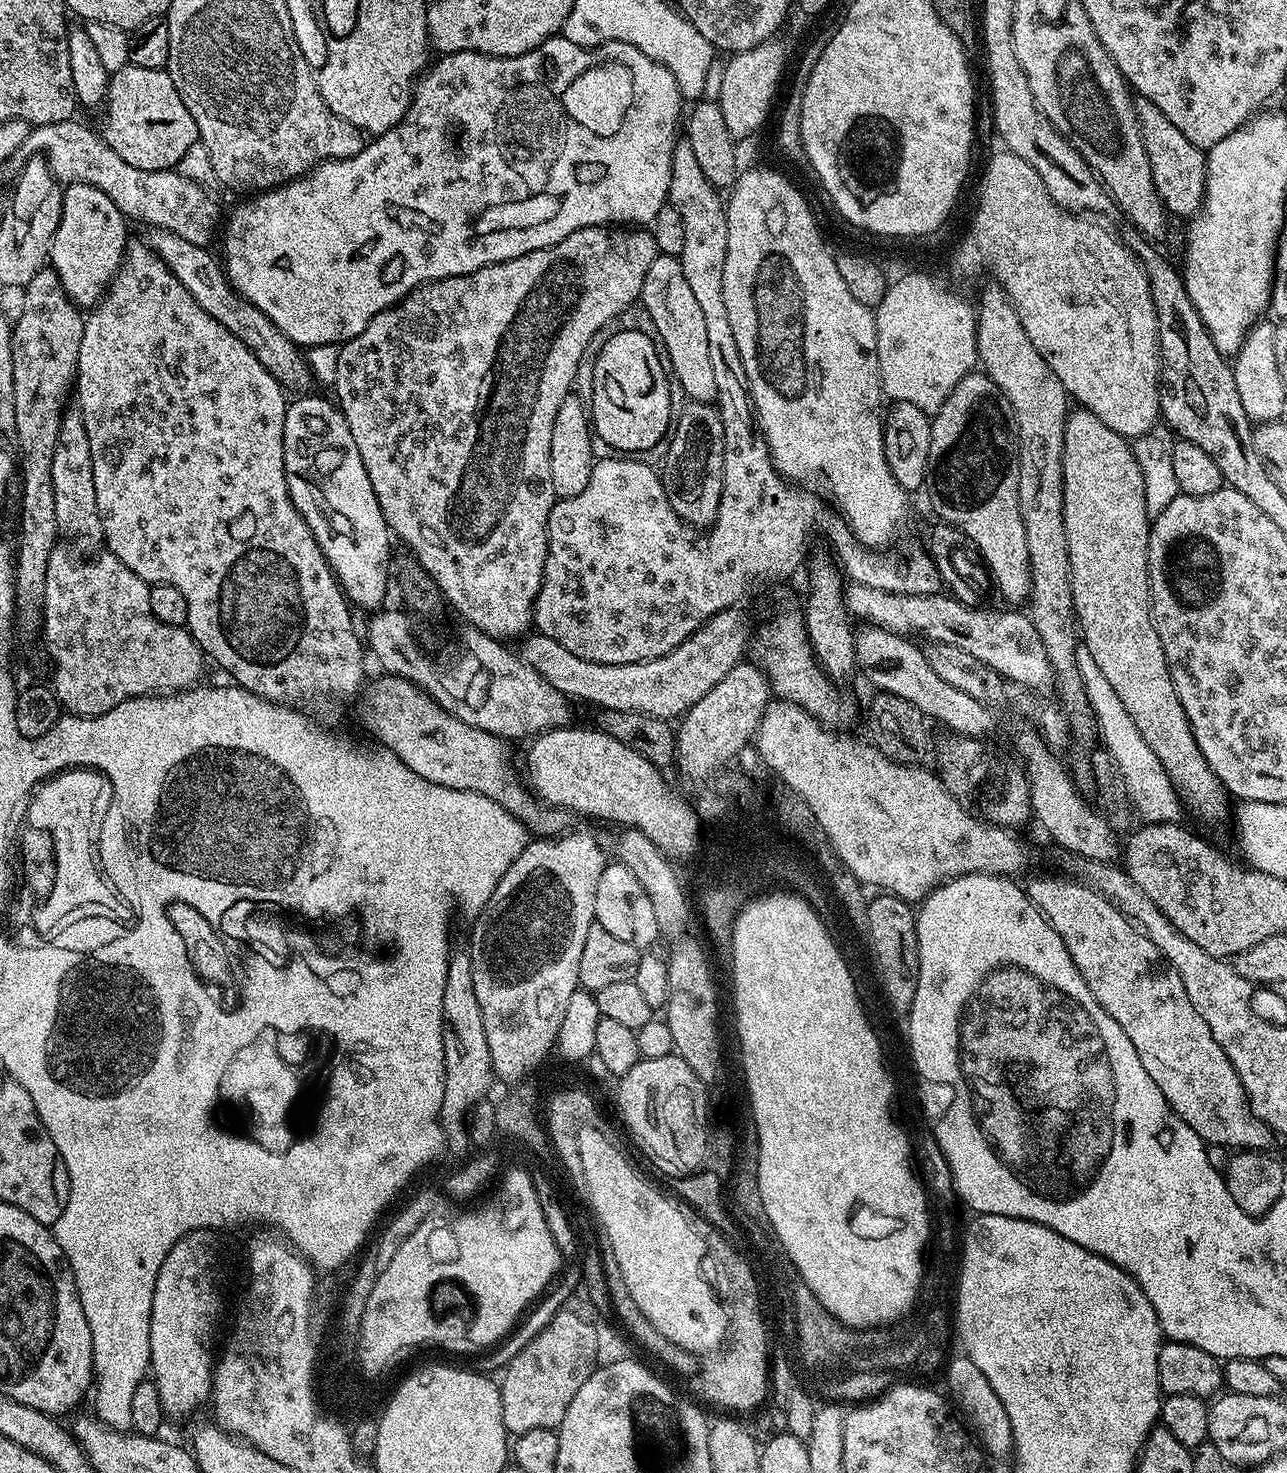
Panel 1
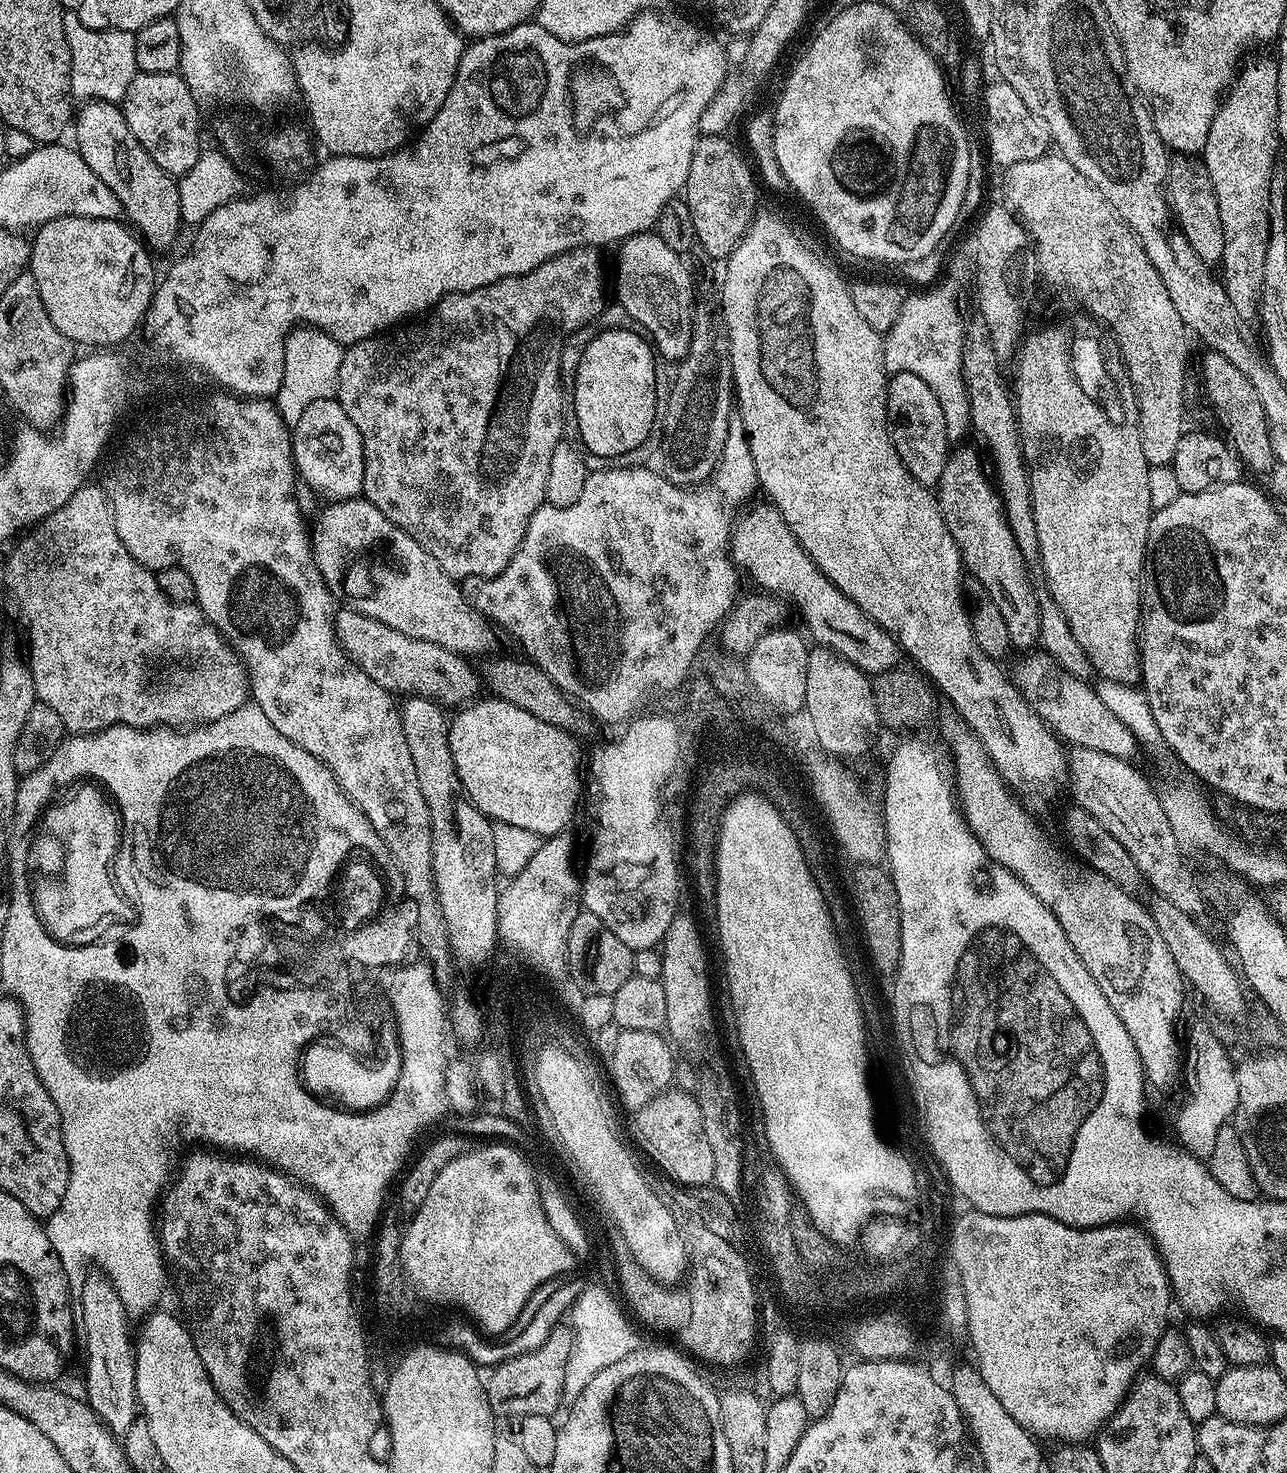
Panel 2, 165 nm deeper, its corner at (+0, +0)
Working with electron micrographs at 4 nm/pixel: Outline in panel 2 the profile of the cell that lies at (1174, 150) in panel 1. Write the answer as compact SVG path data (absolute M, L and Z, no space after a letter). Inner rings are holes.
M1176 154L1169 159L1168 162L1168 179L1166 181L1166 195L1168 198L1168 206L1171 212L1171 215L1174 217L1174 224L1176 220L1175 227L1178 229L1180 227L1180 232L1184 235L1184 240L1188 243L1188 252L1191 255L1202 258L1202 262L1206 262L1209 266L1219 265L1220 259L1222 258L1222 246L1224 245L1224 239L1222 238L1222 218L1218 218L1218 198L1214 198L1214 182L1210 182L1210 174L1206 170L1203 159L1197 158L1192 154Z

